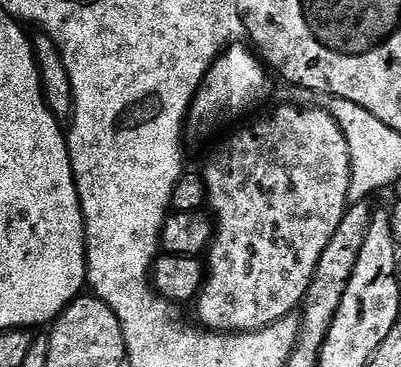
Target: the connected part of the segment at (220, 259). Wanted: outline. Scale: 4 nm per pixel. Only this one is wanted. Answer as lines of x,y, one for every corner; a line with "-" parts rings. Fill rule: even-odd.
279,107
276,111
261,116
252,127
243,127
240,131
233,132
231,139
225,140
212,153
207,168
202,168
201,174
207,186
207,202
215,224
215,237
205,255
205,278
197,300
200,319
198,322
208,331
224,333
260,331
298,312
313,281
317,261
321,261
321,253
325,253
325,245
329,245
329,237
337,233
337,225
341,225
343,215
349,206
347,194
351,180
351,158
340,120
336,116
334,119
329,112
322,111
319,107

